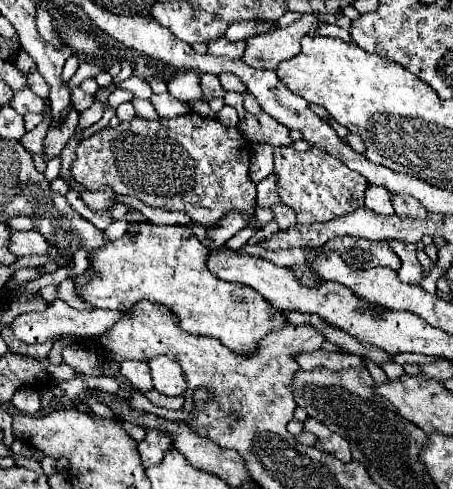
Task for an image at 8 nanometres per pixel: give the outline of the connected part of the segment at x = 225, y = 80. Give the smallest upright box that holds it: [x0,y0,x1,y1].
[218,73,246,95]

